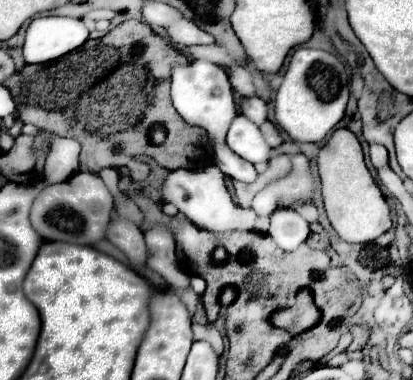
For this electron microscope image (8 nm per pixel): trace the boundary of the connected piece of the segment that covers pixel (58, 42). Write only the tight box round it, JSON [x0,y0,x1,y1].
[23,16,89,64]

